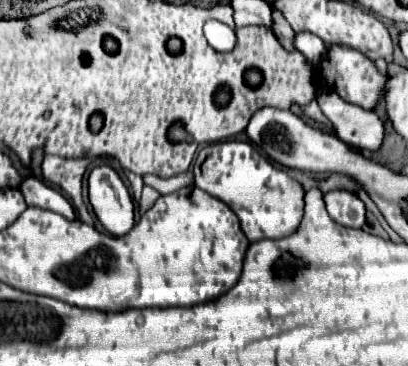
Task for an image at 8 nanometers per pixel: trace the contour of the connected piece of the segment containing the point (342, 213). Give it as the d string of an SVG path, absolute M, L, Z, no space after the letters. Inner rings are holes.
M335 189L335 191L325 193L325 203L327 203L327 211L329 211L331 219L337 221L339 225L355 227L355 229L363 227L365 205L357 197L357 193L345 191L345 189Z

